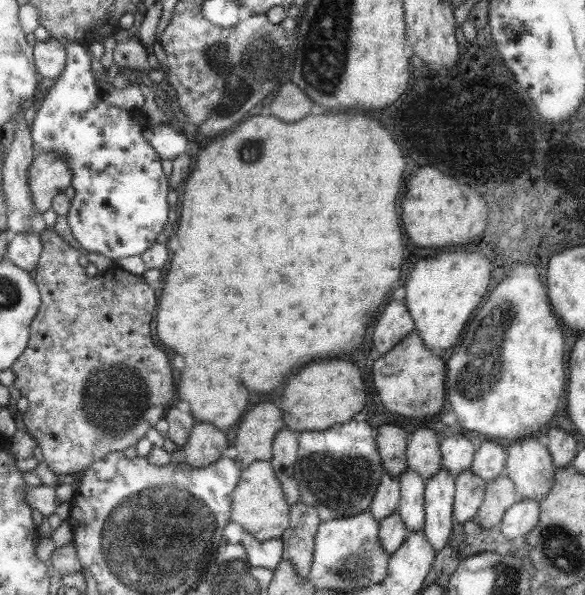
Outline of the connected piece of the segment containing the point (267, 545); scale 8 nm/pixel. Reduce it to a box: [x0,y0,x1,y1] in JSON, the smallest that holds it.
[240,532,283,570]

